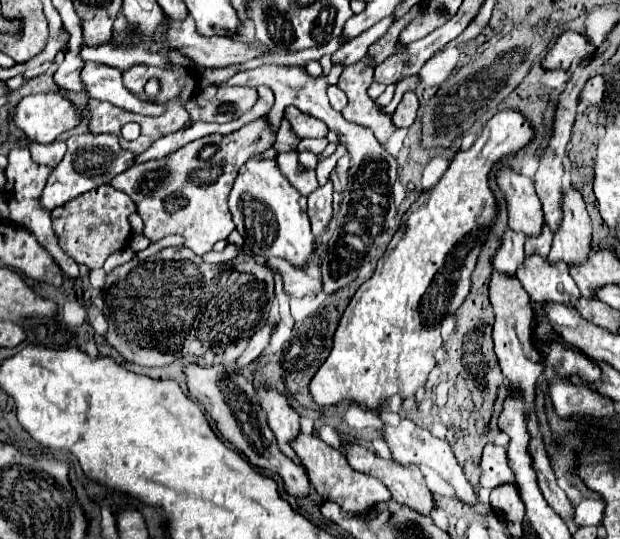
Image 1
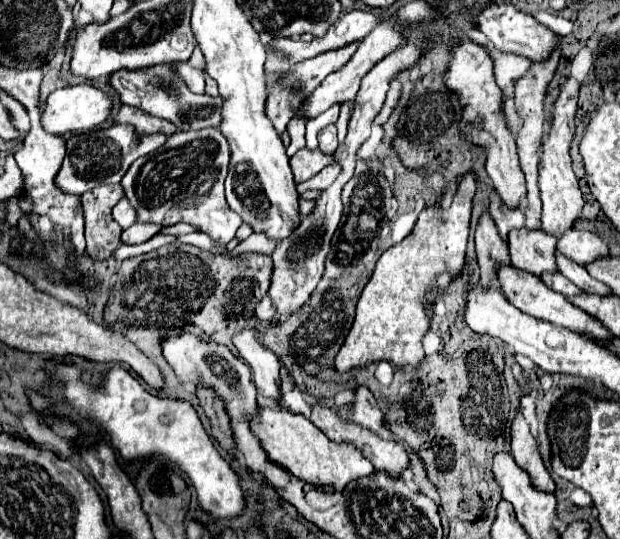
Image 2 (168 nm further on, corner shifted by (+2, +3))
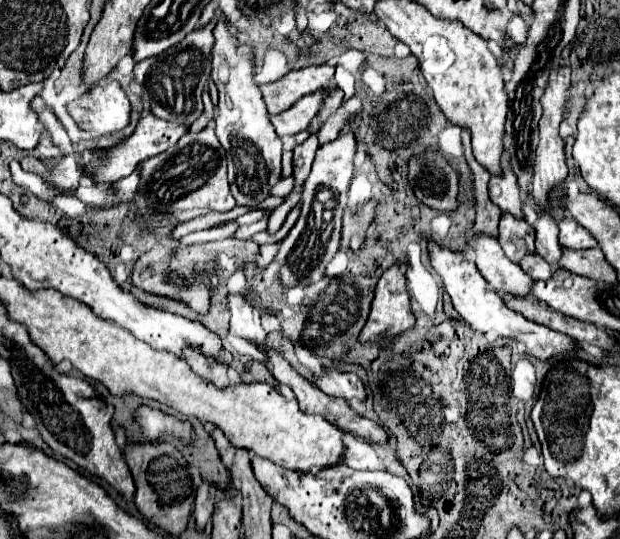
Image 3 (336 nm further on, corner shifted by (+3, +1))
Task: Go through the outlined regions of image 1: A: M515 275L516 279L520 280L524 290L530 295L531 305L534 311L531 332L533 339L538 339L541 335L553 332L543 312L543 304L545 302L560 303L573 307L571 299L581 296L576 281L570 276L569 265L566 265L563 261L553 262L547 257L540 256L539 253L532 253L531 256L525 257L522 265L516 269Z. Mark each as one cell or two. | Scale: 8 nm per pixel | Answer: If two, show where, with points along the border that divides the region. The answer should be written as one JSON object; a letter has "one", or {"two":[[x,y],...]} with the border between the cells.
{"A":"one"}

